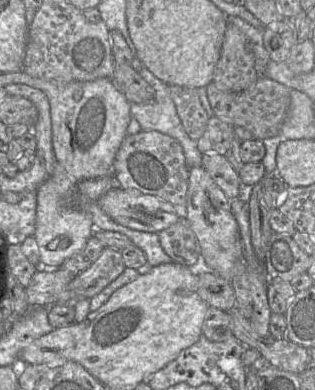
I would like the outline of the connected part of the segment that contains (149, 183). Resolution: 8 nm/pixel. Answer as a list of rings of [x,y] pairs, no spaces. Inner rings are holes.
[[[143,131],[127,135],[116,154],[114,176],[123,189],[136,189],[143,194],[153,195],[172,204],[179,210],[179,216],[186,217],[186,195],[189,168],[183,148],[169,135],[158,131]]]

